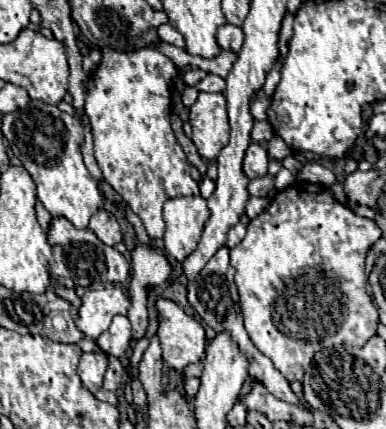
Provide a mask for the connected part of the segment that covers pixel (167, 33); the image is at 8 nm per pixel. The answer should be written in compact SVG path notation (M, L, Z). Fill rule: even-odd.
M161 24L161 26L157 28L157 36L159 36L163 42L169 42L169 44L173 44L173 46L183 48L183 36L181 36L175 28L171 28L171 24Z

